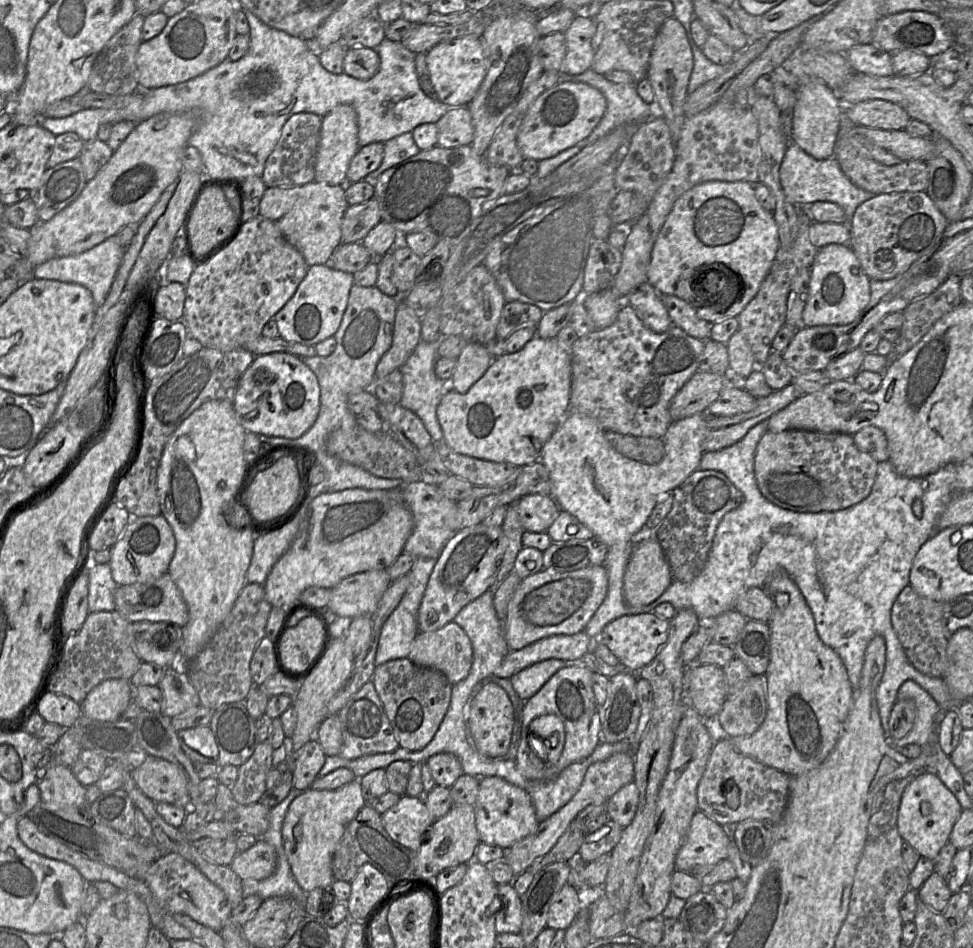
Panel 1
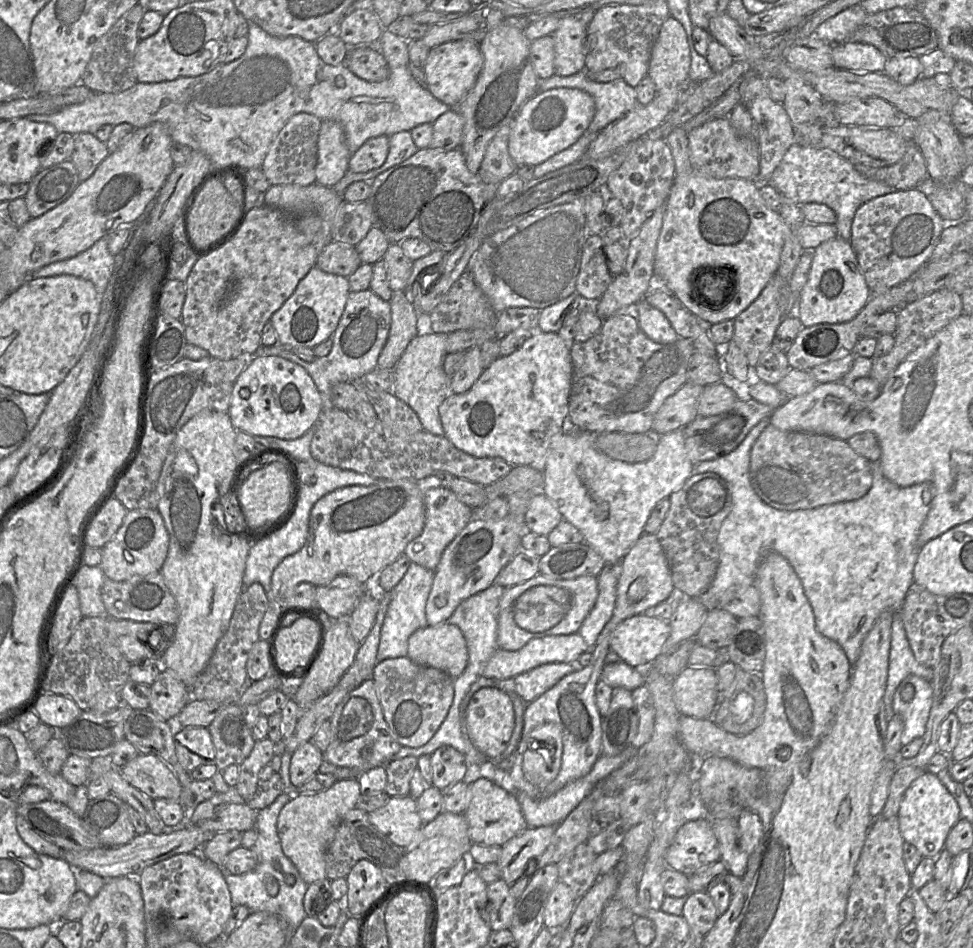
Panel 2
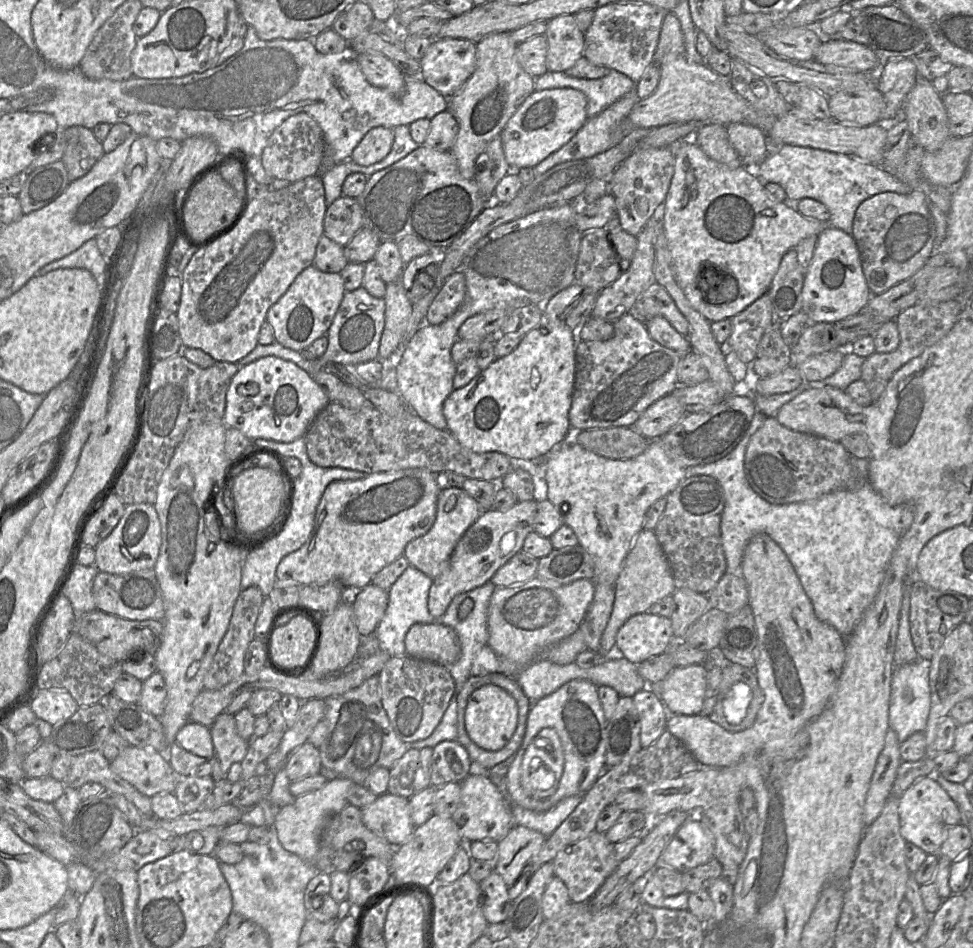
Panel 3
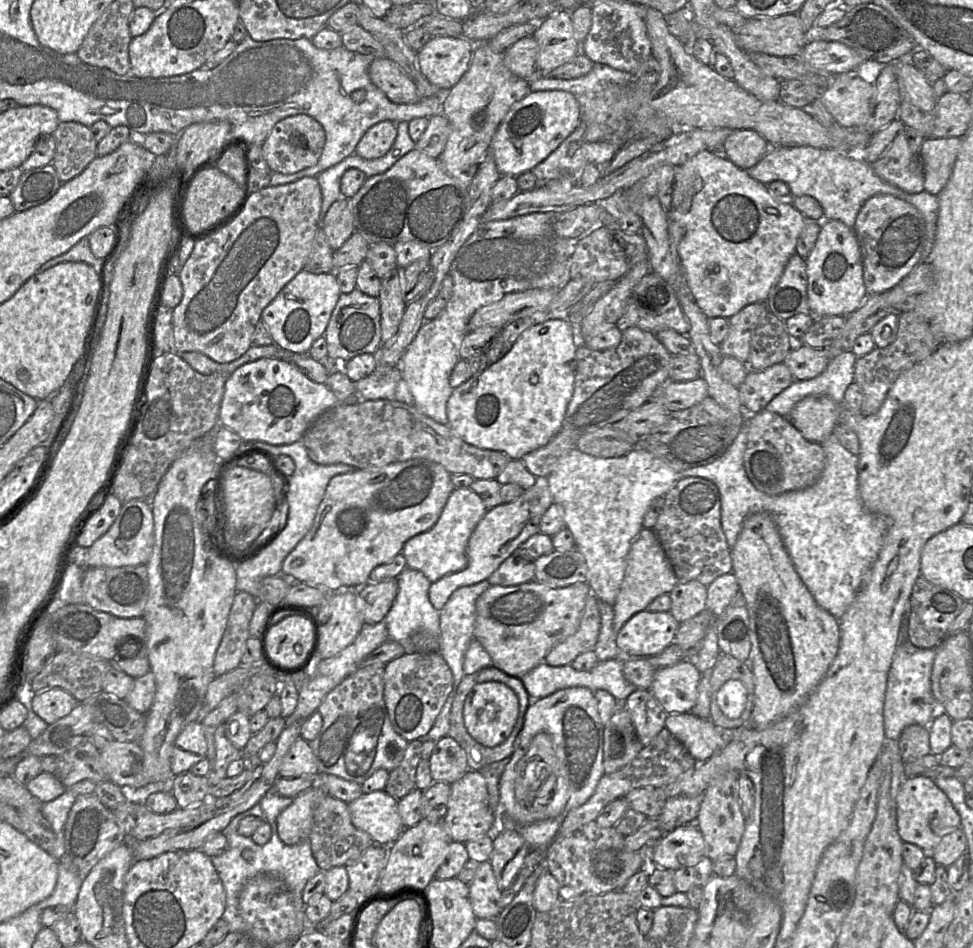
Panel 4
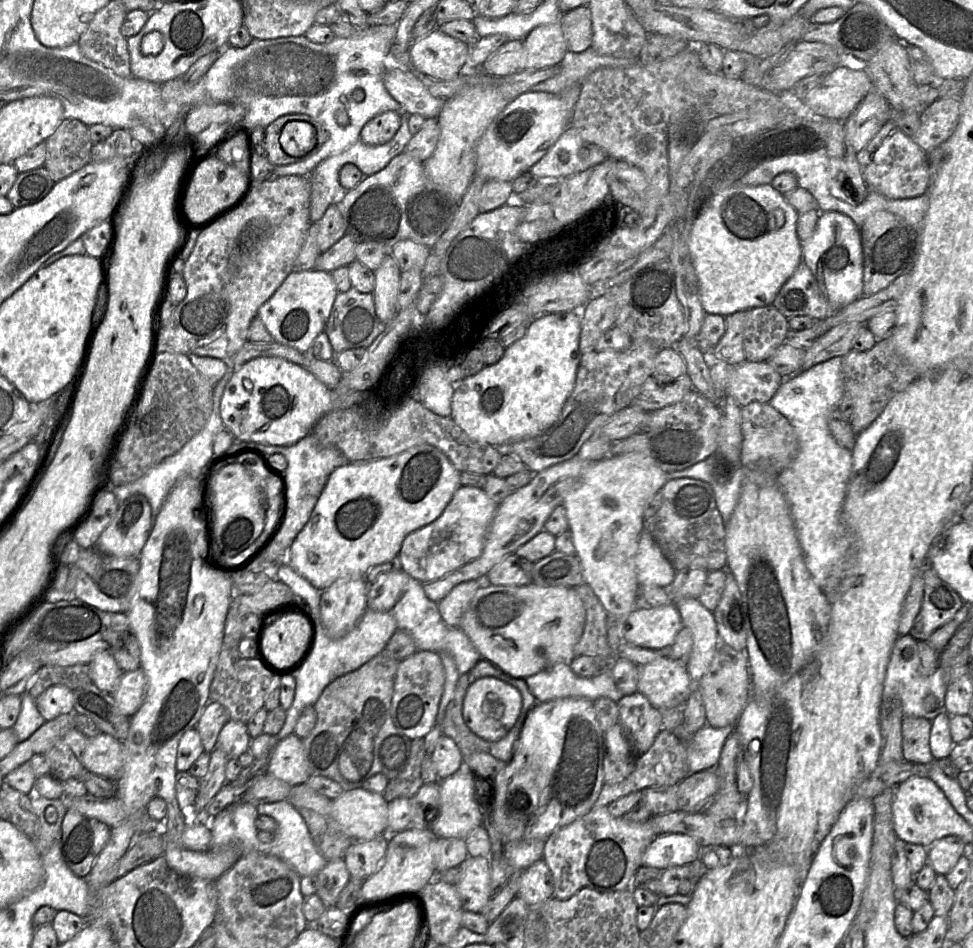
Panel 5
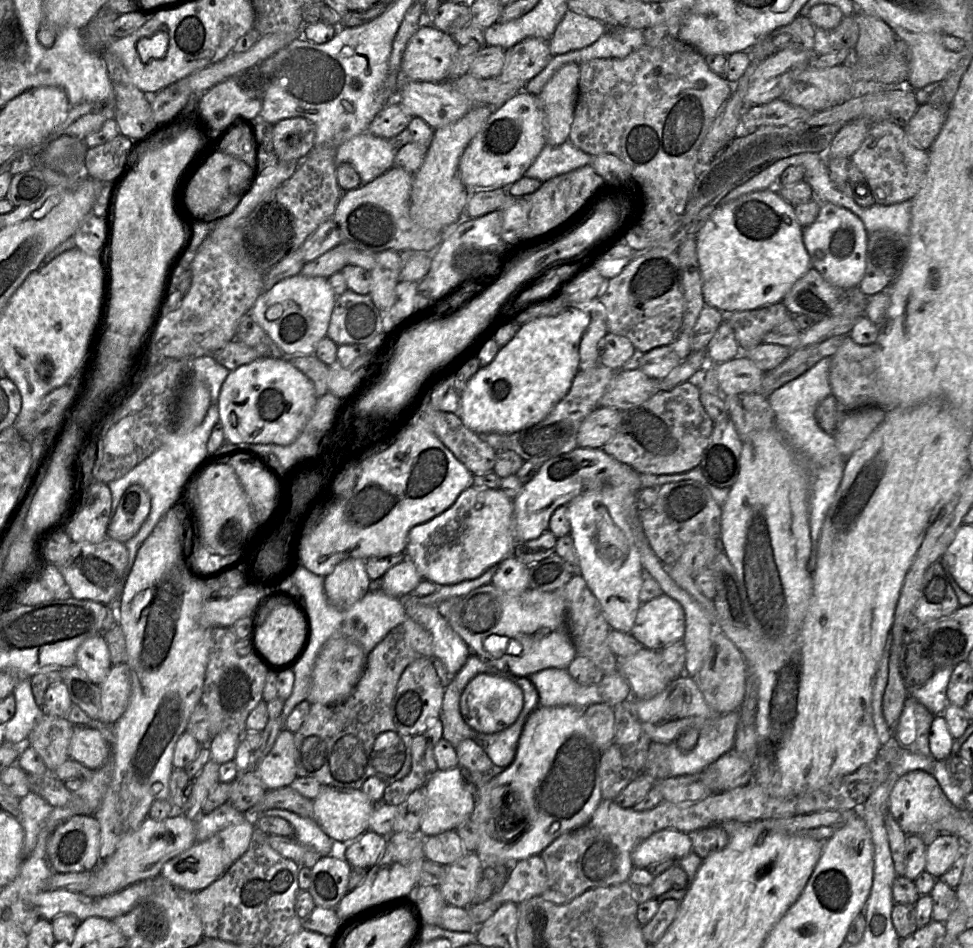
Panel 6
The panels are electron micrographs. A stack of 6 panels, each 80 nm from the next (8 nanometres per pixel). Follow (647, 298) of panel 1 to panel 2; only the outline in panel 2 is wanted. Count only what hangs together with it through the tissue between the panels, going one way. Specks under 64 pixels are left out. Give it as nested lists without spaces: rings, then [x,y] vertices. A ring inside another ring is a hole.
[[[645,298],[637,302],[636,307],[640,326],[651,340],[670,344],[679,338],[664,313],[650,305]]]

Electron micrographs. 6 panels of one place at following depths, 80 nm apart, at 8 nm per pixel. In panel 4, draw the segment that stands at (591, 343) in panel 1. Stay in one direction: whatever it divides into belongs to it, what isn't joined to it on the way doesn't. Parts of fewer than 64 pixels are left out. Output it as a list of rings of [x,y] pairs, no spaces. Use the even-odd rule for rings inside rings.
[[[639,327],[622,330],[618,346],[593,350],[585,344],[577,349],[574,393],[559,432],[544,446],[527,453],[522,463],[535,477],[547,477],[558,461],[573,449],[579,438],[596,429],[612,425],[651,400],[655,390],[670,379],[672,354],[656,334]]]

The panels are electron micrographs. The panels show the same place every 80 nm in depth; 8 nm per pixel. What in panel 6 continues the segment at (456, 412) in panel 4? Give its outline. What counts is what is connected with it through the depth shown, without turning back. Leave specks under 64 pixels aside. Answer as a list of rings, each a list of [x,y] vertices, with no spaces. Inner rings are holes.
[[[568,307],[553,316],[544,316],[523,324],[512,340],[500,348],[494,360],[468,381],[459,396],[458,415],[471,431],[481,433],[515,433],[547,417],[554,406],[569,392],[580,363],[580,342],[590,323],[585,308]]]

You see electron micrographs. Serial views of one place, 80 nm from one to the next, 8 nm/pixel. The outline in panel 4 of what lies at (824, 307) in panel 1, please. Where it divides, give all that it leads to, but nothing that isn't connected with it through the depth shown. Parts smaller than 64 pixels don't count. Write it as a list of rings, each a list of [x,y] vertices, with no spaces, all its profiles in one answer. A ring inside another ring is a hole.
[[[823,220],[809,256],[806,258],[807,298],[814,317],[848,316],[868,297],[859,243],[854,231],[839,220]]]

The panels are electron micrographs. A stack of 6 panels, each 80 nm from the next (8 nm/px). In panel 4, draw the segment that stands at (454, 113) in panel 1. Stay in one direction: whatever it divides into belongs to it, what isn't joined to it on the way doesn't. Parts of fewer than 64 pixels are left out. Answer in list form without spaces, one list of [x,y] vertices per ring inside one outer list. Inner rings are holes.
[[[443,114],[434,115],[429,118],[427,128],[416,141],[415,149],[437,159],[443,152],[450,133],[451,126],[447,118]]]

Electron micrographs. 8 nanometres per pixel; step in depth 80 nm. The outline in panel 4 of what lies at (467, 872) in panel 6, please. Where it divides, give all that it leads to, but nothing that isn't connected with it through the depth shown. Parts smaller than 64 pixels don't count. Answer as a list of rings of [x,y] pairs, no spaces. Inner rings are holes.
[[[489,861],[481,862],[476,870],[476,874],[472,882],[469,884],[469,897],[473,912],[477,919],[496,919],[500,912],[502,891],[499,890],[496,878]]]

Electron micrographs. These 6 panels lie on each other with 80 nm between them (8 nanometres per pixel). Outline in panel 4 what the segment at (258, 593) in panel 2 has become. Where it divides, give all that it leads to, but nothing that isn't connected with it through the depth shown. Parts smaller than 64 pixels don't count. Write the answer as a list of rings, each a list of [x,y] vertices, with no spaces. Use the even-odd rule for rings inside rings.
[[[237,592],[230,609],[227,627],[216,651],[214,675],[225,674],[241,664],[249,634],[249,625],[258,605],[257,599],[247,592]]]

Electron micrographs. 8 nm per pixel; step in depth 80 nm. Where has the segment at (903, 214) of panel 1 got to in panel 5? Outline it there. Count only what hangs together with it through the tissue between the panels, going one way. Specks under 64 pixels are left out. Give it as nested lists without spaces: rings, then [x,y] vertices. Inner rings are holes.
[[[884,210],[870,215],[859,231],[863,251],[863,296],[869,296],[910,271],[919,250],[919,232],[903,218]]]

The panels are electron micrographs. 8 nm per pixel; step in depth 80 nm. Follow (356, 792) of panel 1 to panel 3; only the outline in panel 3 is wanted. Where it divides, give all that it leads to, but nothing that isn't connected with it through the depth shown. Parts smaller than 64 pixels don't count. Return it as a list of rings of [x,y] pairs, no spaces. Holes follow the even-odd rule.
[[[347,778],[328,780],[322,788],[300,795],[291,804],[281,807],[275,817],[275,829],[283,848],[305,861],[314,862],[327,821],[350,804],[348,792],[353,783]]]

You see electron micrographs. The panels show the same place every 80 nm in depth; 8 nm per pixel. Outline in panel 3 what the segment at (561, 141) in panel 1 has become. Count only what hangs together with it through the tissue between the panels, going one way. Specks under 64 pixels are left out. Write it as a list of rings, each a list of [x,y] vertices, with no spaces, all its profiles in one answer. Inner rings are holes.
[[[555,88],[534,91],[517,108],[500,137],[512,171],[534,168],[565,145],[587,121],[587,98],[575,89]]]

